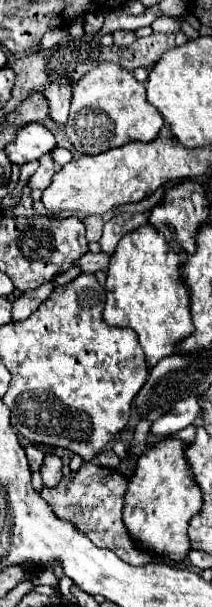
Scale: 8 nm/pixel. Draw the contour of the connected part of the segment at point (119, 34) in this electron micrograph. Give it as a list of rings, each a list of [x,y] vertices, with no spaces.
[[[115,31],[115,33],[113,33],[113,41],[115,41],[117,47],[127,47],[127,45],[131,45],[133,41],[137,41],[137,37],[135,37],[133,31]]]

